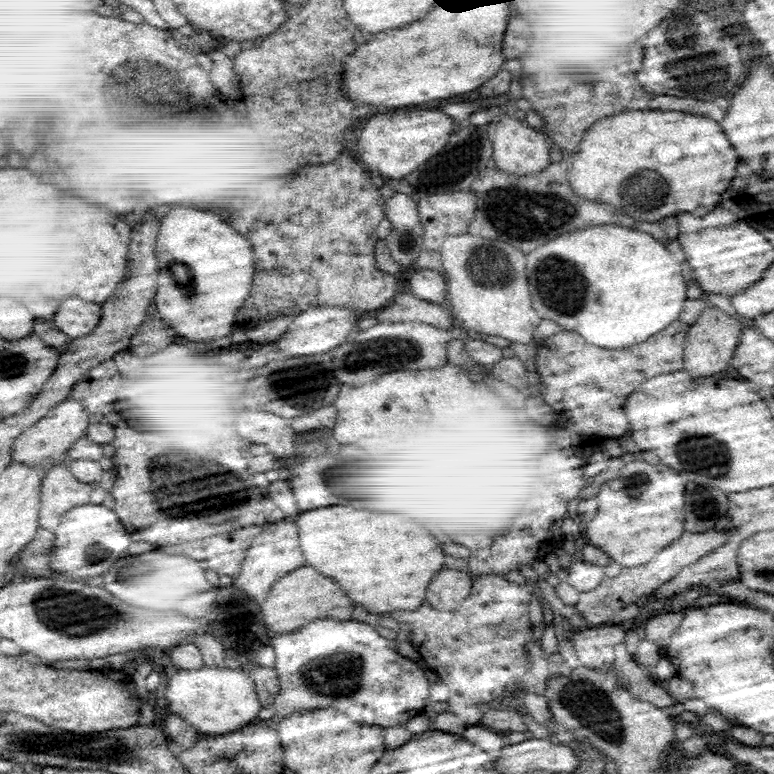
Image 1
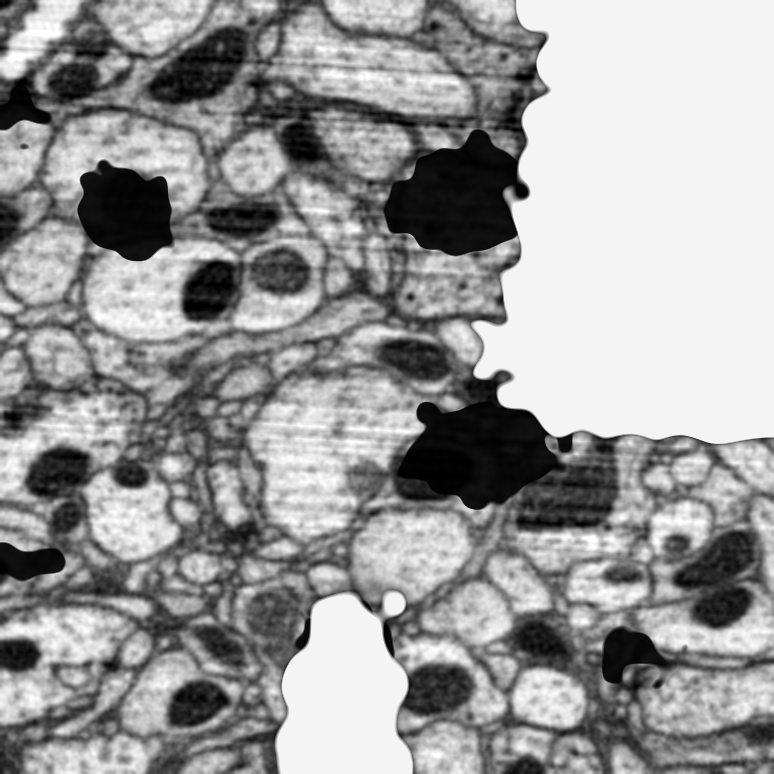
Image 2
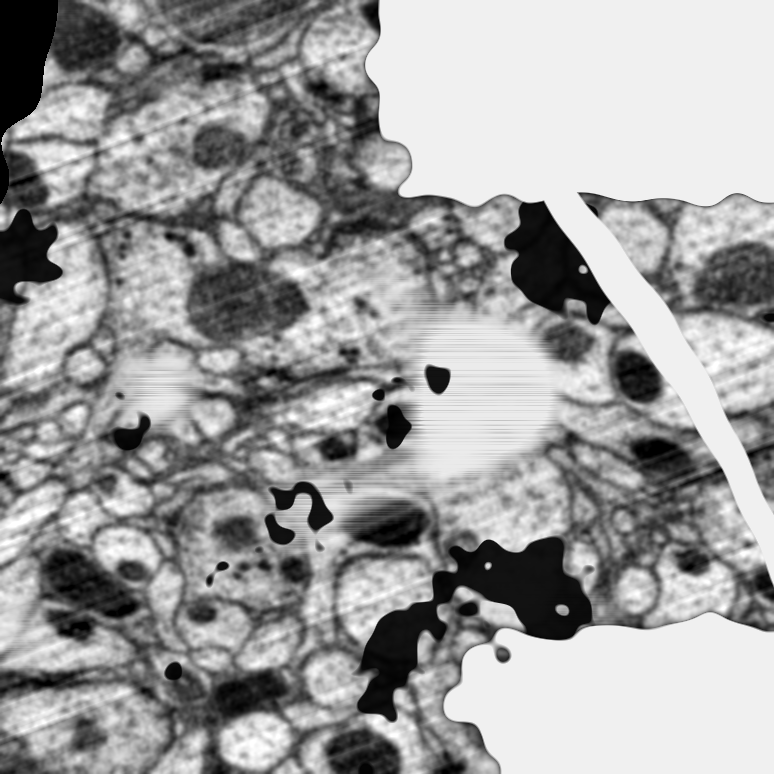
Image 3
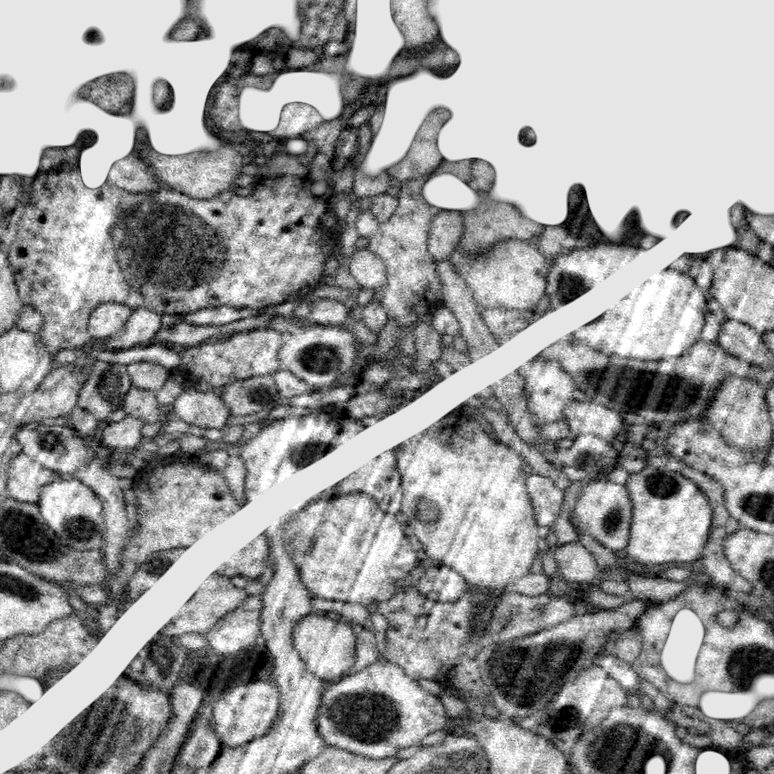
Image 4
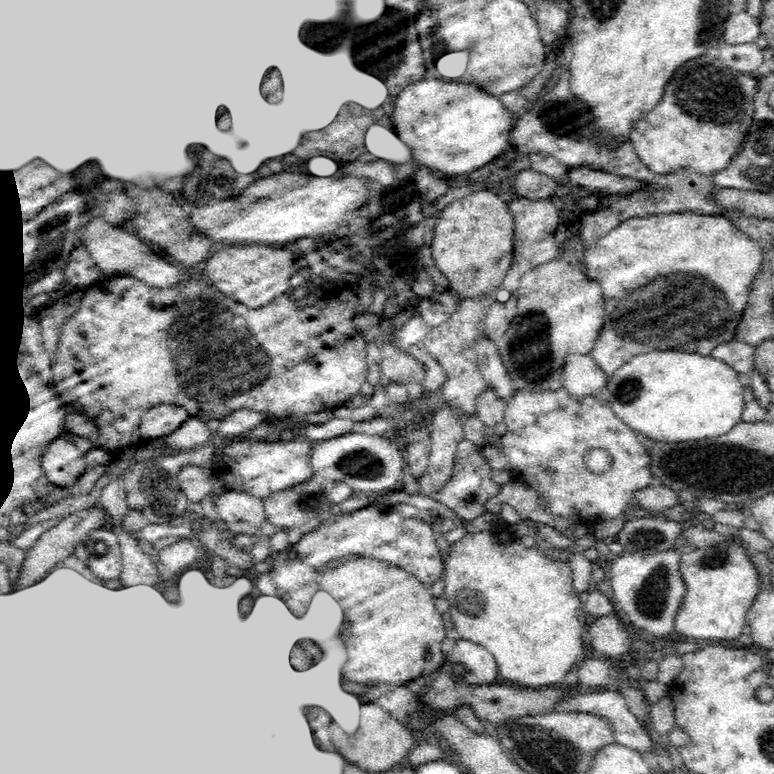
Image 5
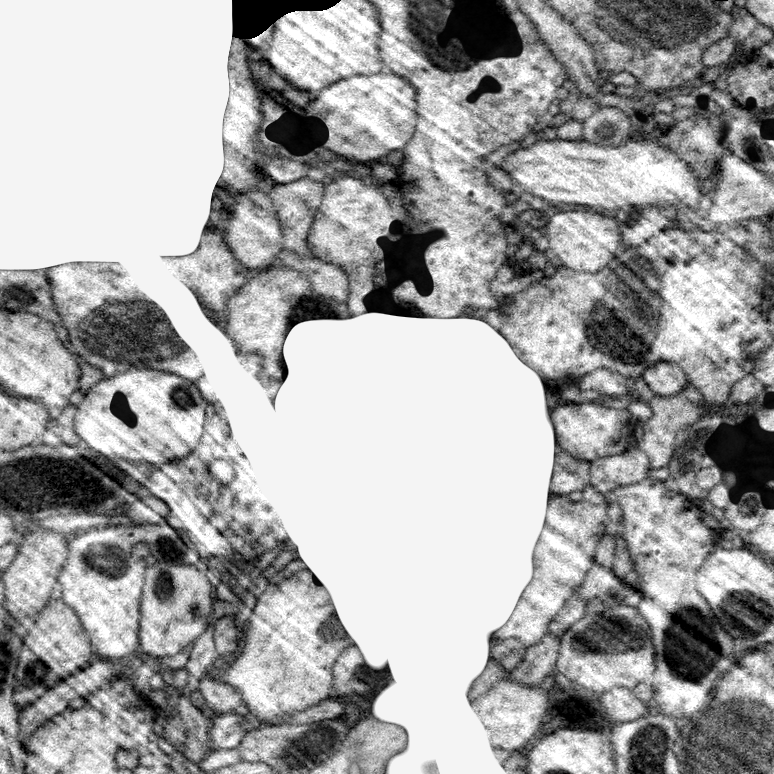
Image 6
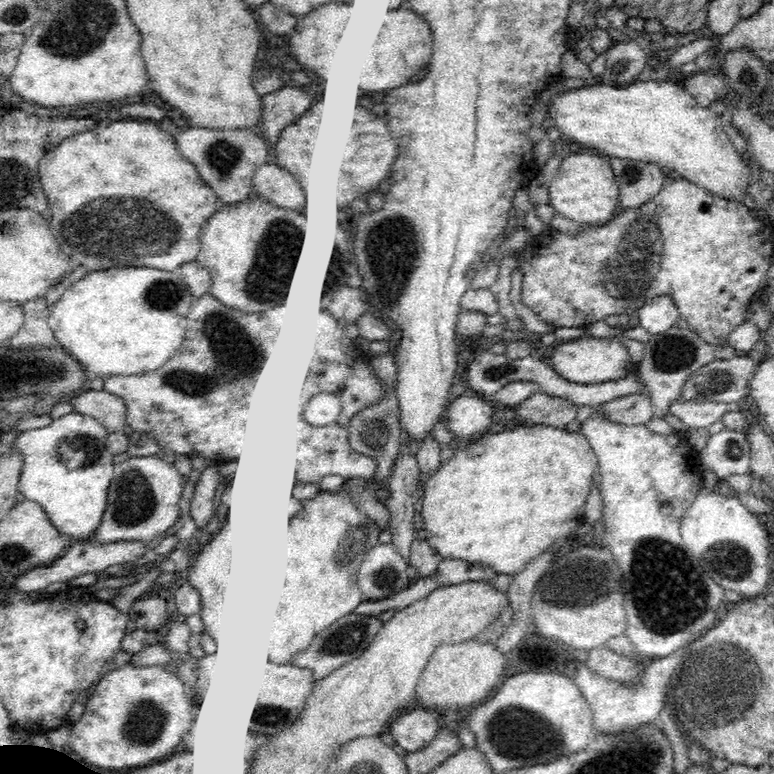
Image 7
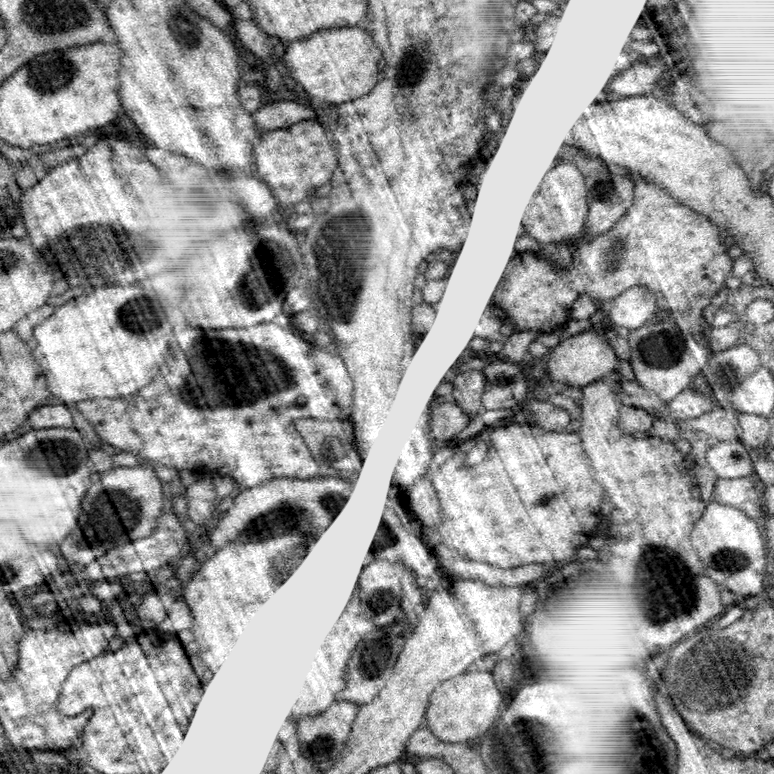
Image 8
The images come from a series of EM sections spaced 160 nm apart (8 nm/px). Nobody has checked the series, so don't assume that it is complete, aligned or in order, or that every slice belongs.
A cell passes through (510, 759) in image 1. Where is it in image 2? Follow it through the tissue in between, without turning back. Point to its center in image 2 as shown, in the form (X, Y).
(206, 767)

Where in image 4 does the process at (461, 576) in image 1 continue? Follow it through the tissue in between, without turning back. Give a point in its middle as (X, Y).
(438, 584)

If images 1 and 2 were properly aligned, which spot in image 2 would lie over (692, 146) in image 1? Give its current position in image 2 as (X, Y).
(81, 146)

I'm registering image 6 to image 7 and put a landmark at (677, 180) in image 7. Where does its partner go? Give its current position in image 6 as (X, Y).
(670, 230)

